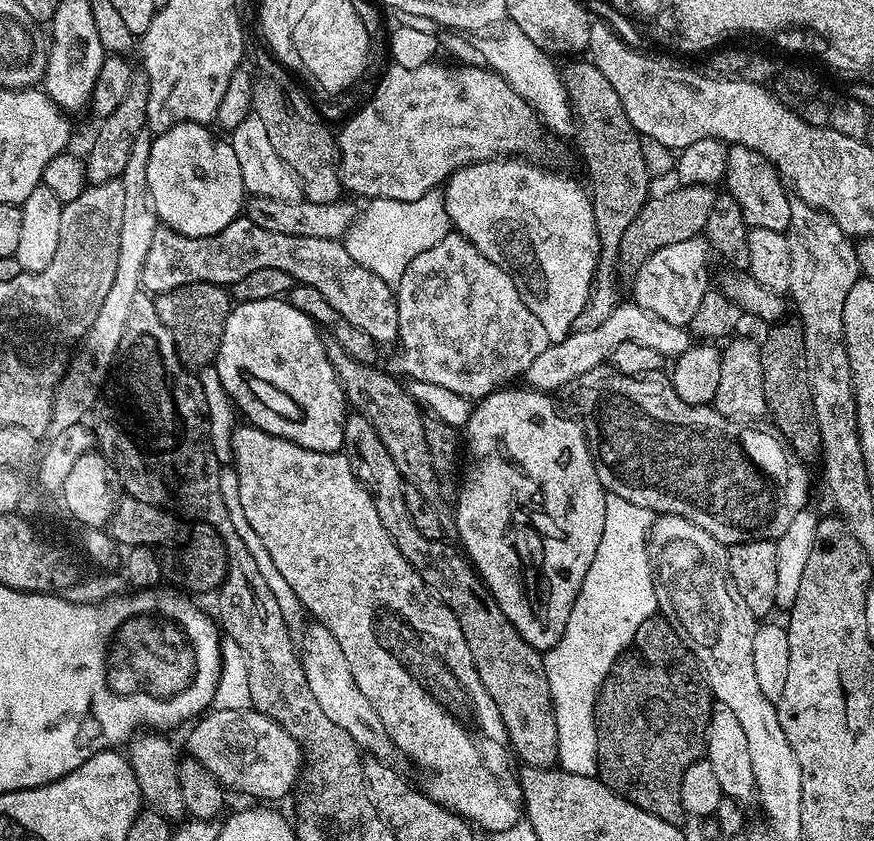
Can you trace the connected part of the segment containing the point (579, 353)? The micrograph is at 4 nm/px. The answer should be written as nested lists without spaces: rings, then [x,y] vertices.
[[[622,302],[616,306],[609,318],[594,330],[572,332],[562,342],[549,343],[546,350],[538,354],[527,368],[524,375],[525,383],[532,388],[545,385],[547,380],[544,376],[544,364],[549,364],[548,372],[552,378],[578,378],[584,372],[605,363],[611,357],[613,350],[623,342],[638,342],[639,345],[647,346],[650,350],[657,350],[665,358],[675,358],[691,347],[692,338],[685,327],[673,326],[657,315],[641,310],[634,302]]]

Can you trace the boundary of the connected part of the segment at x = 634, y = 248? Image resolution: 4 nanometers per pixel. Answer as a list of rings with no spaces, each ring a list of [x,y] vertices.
[[[685,184],[676,186],[673,192],[664,192],[661,196],[653,195],[644,209],[626,226],[626,234],[622,234],[622,243],[618,246],[616,267],[619,275],[631,278],[636,271],[662,246],[674,242],[686,242],[690,238],[700,236],[706,226],[706,218],[710,218],[710,209],[714,207],[717,193],[707,184]]]

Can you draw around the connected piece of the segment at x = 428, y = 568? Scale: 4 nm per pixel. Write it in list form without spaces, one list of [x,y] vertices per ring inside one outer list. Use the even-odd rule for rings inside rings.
[[[345,415],[342,451],[354,474],[370,494],[374,510],[378,510],[378,518],[382,518],[382,526],[386,526],[386,534],[390,534],[394,546],[402,550],[402,558],[414,566],[440,603],[452,611],[454,618],[458,618],[458,626],[462,626],[462,638],[466,638],[466,646],[470,646],[470,658],[474,658],[478,678],[482,678],[486,694],[494,698],[494,706],[498,706],[498,714],[502,714],[506,740],[515,759],[517,756],[521,765],[531,769],[553,767],[558,761],[558,722],[543,655],[530,647],[518,630],[514,630],[510,618],[502,614],[498,602],[488,593],[463,551],[455,547],[452,549],[444,540],[427,540],[418,526],[414,526],[410,510],[406,510],[406,477],[400,473],[403,472],[401,465],[394,462],[390,450],[367,415]]]

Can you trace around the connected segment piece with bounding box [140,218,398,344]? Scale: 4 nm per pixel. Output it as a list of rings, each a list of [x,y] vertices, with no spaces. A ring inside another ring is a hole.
[[[237,218],[213,236],[183,236],[163,226],[157,227],[154,234],[154,242],[150,242],[150,250],[146,253],[146,264],[142,266],[142,278],[140,283],[143,291],[149,294],[169,292],[175,288],[181,288],[187,284],[219,284],[230,286],[238,282],[250,270],[262,270],[265,266],[271,266],[274,270],[286,270],[286,274],[292,276],[293,281],[309,284],[350,322],[350,326],[358,326],[369,341],[377,340],[380,344],[388,344],[397,339],[398,336],[398,306],[396,305],[396,293],[393,285],[387,284],[378,274],[366,270],[346,251],[339,239],[296,237],[294,234],[276,233],[274,230],[263,229],[255,225],[247,218]]]

